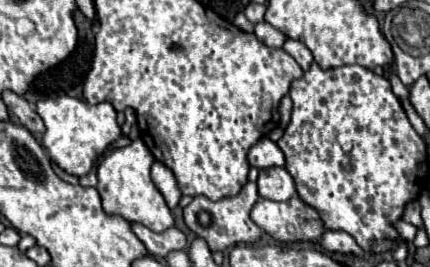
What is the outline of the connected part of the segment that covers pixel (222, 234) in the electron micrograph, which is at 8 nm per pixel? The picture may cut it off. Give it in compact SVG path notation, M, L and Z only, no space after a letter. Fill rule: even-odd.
M247 181L243 185L243 189L239 191L239 195L233 197L223 197L219 201L211 201L207 197L195 197L185 209L183 209L183 217L187 227L203 237L209 245L211 251L223 251L227 247L233 247L237 243L255 243L261 237L261 229L251 221L249 213L253 209L253 205L257 203L259 193L257 193L257 183Z

